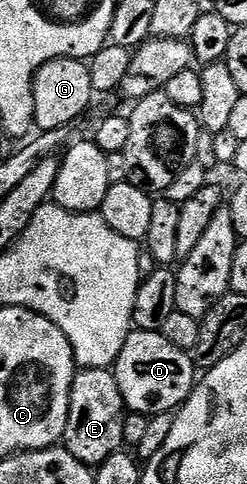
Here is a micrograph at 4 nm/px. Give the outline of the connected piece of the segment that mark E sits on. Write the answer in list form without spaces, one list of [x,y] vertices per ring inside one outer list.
[[[81,369],[72,382],[70,392],[70,412],[66,420],[66,432],[62,439],[63,445],[82,464],[93,468],[101,466],[112,454],[121,453],[125,445],[124,420],[126,407],[124,397],[118,388],[118,380],[111,369]]]

